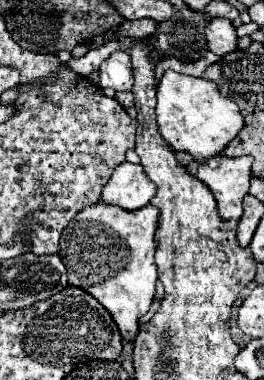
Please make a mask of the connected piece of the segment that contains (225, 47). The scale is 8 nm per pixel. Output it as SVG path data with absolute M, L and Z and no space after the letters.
M215 18L209 22L209 26L205 28L205 38L209 44L209 50L217 56L225 56L233 50L237 50L237 32L235 26L225 20L225 18Z

